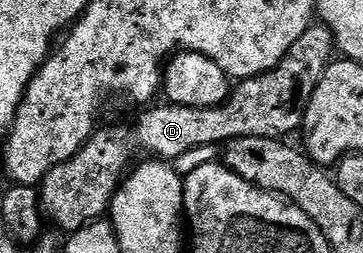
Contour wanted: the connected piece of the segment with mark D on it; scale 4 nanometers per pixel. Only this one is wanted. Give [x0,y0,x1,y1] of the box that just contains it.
[39,23,334,231]

